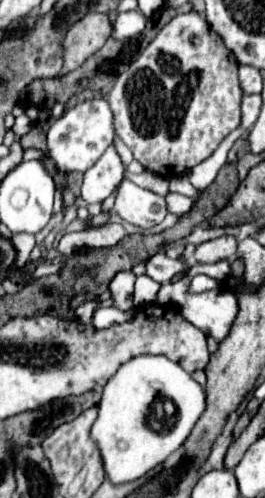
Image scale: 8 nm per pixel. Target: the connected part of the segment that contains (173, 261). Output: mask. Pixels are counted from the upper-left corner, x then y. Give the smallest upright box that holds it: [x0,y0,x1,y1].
[146,252,188,282]

